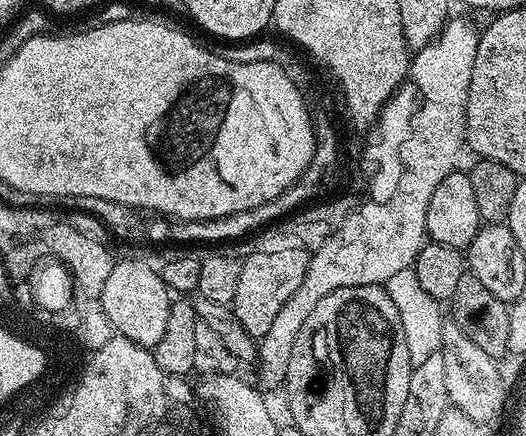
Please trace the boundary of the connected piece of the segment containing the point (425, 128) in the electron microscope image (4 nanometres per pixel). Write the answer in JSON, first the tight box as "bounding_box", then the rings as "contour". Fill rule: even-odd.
{"bounding_box":[256,17,479,388],"contour":[[[450,17],[441,32],[426,47],[416,48],[409,65],[408,78],[414,79],[421,87],[422,95],[419,98],[421,112],[419,117],[415,118],[415,134],[412,135],[412,142],[404,149],[409,160],[408,172],[396,176],[397,192],[386,203],[365,203],[362,207],[360,204],[349,214],[347,221],[339,225],[337,232],[324,245],[312,252],[303,283],[299,285],[299,289],[295,289],[295,293],[291,293],[287,305],[283,305],[283,309],[279,309],[278,315],[275,316],[275,321],[271,321],[271,329],[267,329],[267,333],[256,344],[257,363],[261,366],[257,375],[261,378],[262,388],[280,388],[284,384],[287,365],[291,365],[291,349],[295,337],[299,337],[299,329],[303,329],[303,321],[307,321],[311,309],[315,309],[315,305],[319,305],[319,301],[327,297],[327,293],[344,287],[384,285],[395,273],[412,268],[418,253],[427,242],[425,218],[427,205],[431,205],[431,193],[439,189],[439,181],[443,181],[443,177],[447,177],[455,170],[458,166],[457,158],[461,155],[461,147],[463,151],[467,93],[471,89],[471,69],[475,69],[478,38],[479,27],[476,27],[471,20]]]}

